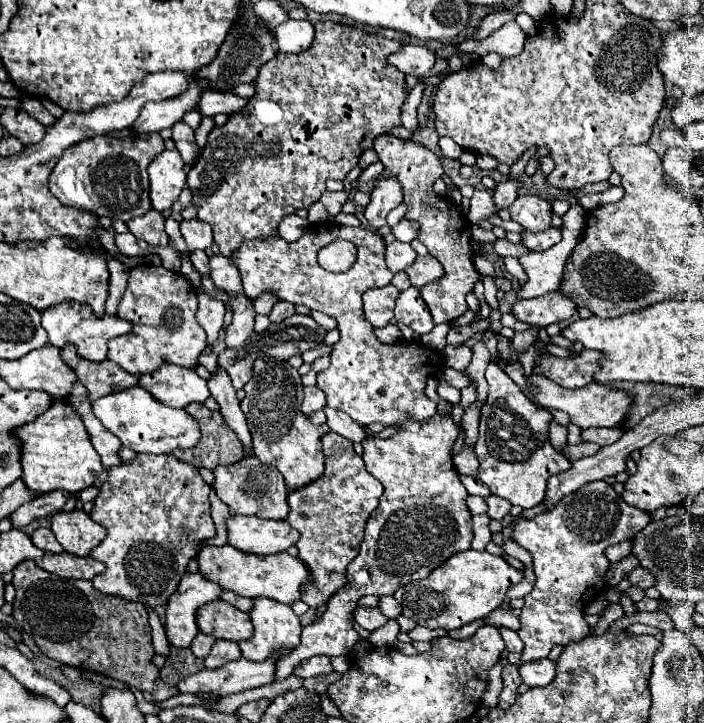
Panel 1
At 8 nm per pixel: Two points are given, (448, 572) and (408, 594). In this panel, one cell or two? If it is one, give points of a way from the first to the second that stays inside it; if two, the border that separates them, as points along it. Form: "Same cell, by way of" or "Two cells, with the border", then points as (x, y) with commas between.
Same cell, by way of (414, 589)

